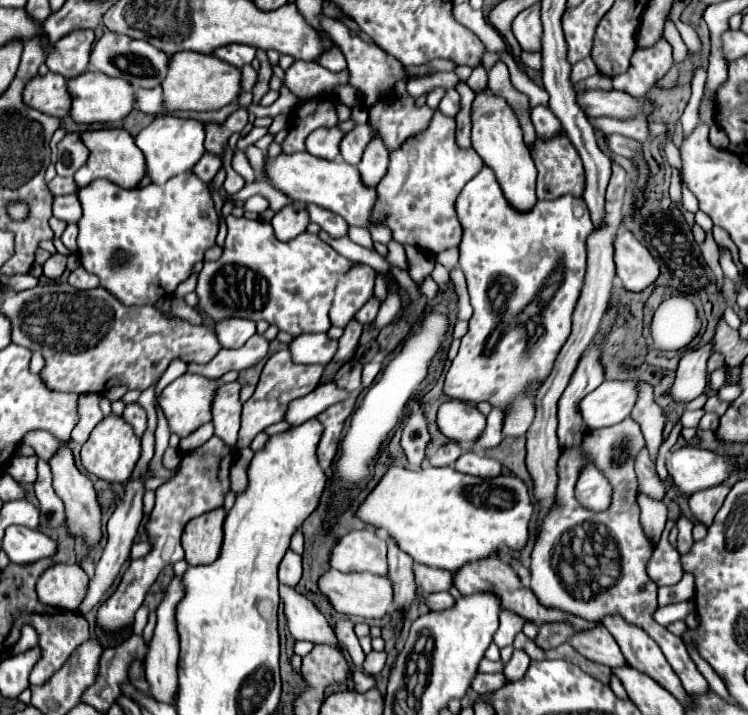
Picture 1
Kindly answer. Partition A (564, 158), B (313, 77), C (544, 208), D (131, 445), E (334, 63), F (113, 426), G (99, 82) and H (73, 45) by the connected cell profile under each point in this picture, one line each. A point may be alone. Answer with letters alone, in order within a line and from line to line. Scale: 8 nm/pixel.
A
B
C
D F
E
G
H

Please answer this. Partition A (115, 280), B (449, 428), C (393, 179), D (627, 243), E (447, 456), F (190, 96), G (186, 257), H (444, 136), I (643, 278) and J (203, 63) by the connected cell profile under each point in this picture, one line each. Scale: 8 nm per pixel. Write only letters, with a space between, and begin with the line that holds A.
A G
B
C H
D I
E
F J

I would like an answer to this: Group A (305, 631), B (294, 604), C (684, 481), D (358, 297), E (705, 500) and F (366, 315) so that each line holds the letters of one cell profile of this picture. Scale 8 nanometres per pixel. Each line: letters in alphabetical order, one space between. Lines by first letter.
A B
C
D
E
F

